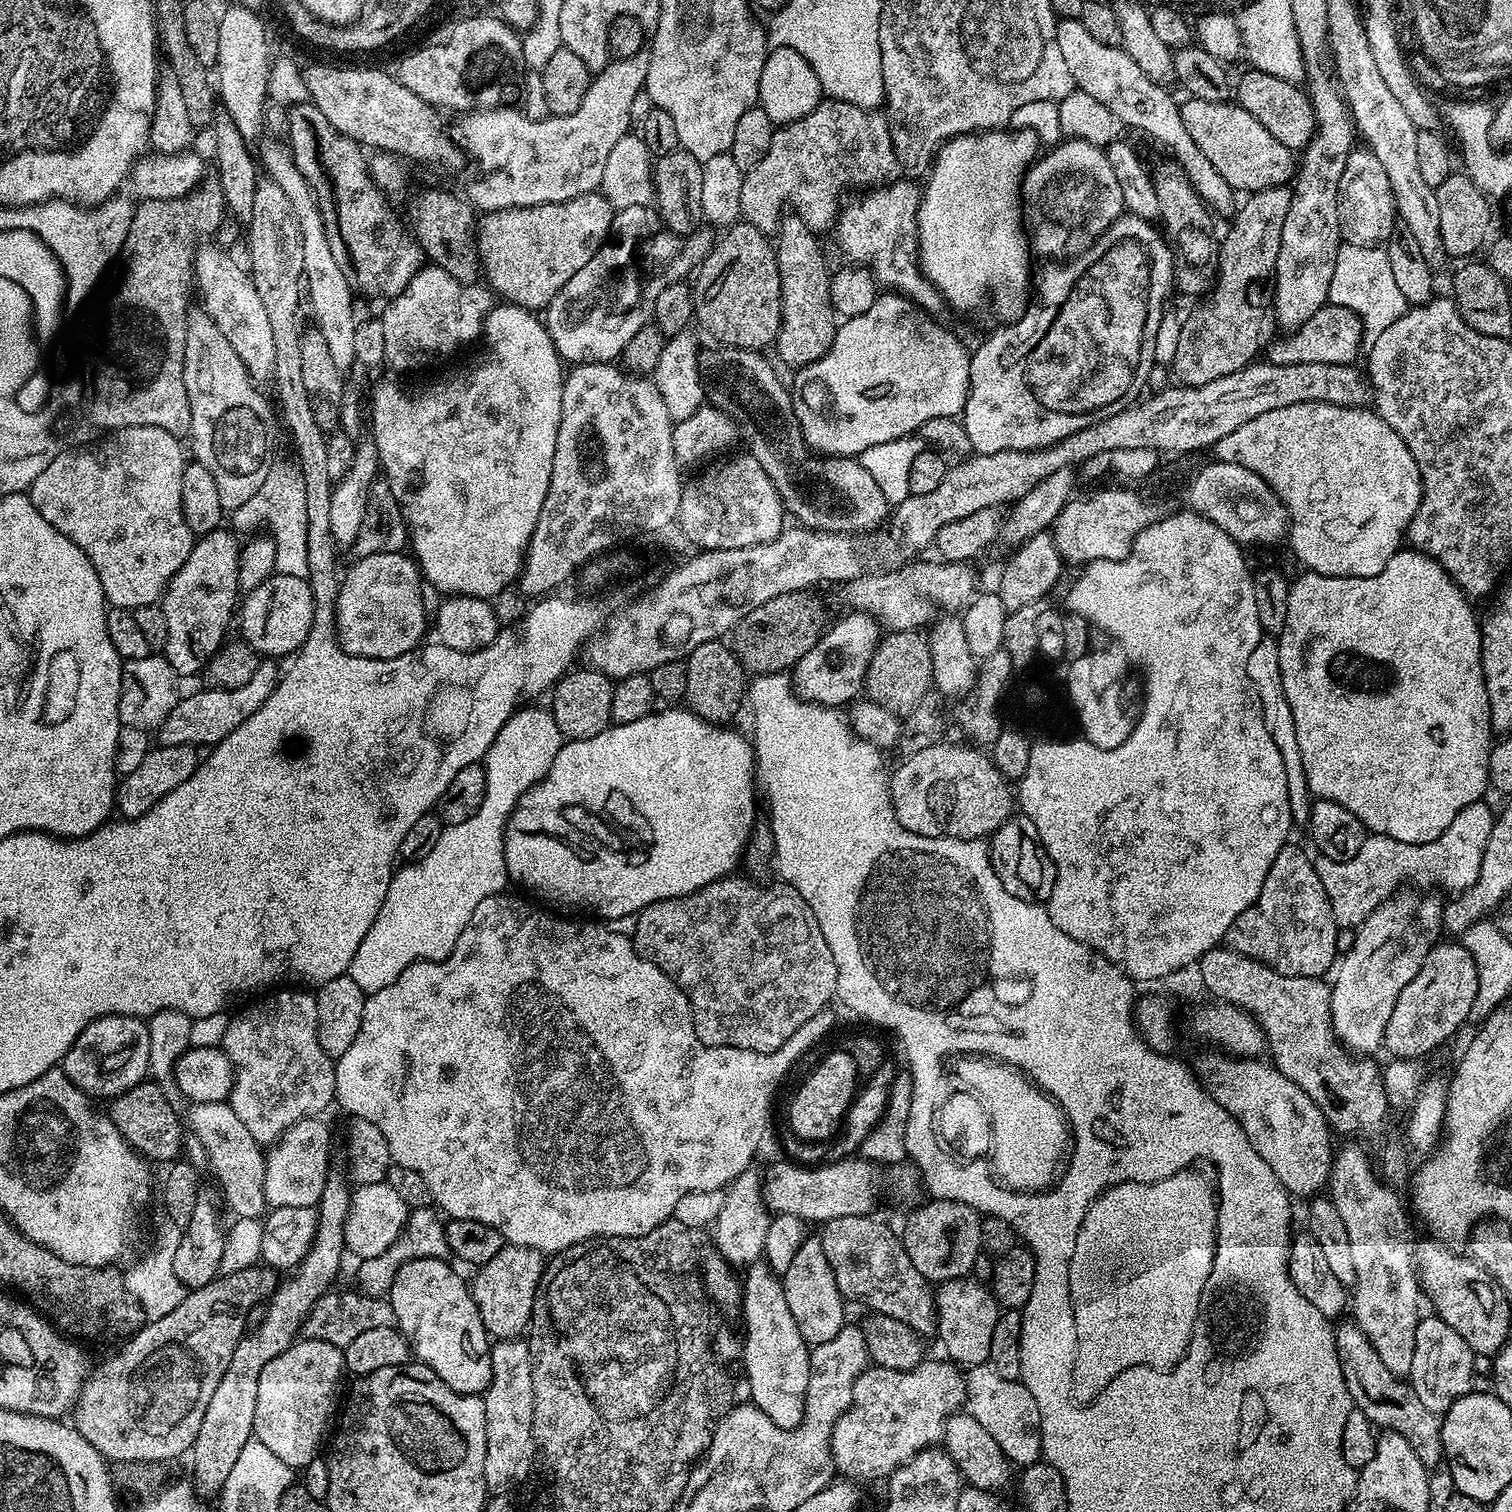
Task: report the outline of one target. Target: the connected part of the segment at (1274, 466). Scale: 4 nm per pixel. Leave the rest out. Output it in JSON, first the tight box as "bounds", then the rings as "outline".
{"bounds":[1214,402,1422,578],"outline":[[[1294,402],[1294,406],[1282,406],[1282,410],[1266,410],[1266,414],[1258,414],[1258,418],[1250,418],[1243,426],[1238,426],[1234,434],[1226,434],[1214,446],[1215,459],[1221,464],[1237,464],[1246,466],[1246,470],[1254,470],[1258,478],[1262,478],[1272,487],[1276,497],[1282,501],[1288,511],[1287,543],[1292,543],[1292,552],[1304,563],[1303,567],[1309,572],[1326,574],[1327,576],[1353,576],[1354,578],[1370,578],[1376,576],[1390,562],[1395,552],[1401,551],[1408,524],[1420,505],[1422,498],[1422,482],[1418,474],[1418,466],[1398,433],[1388,425],[1375,411],[1367,407],[1343,408],[1330,402]]]}

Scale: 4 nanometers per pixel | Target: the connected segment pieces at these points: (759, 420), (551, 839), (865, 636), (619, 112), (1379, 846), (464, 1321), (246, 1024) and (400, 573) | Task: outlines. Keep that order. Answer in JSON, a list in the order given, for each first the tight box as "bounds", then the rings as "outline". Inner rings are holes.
[{"bounds":[700,346,889,534],"outline":[[[712,346],[701,355],[700,367],[707,403],[733,420],[742,440],[744,436],[748,443],[747,451],[762,464],[785,509],[791,515],[793,512],[803,527],[819,532],[868,534],[864,532],[879,529],[889,519],[888,499],[859,459],[804,456],[806,445],[793,393],[791,396],[784,389],[764,354],[751,348]]]},{"bounds":[504,706,758,922],"outline":[[[668,706],[660,710],[652,711],[646,718],[638,718],[638,722],[626,722],[625,724],[612,724],[606,730],[602,730],[602,734],[594,734],[594,738],[582,738],[581,740],[570,740],[563,744],[558,750],[558,758],[554,758],[554,762],[550,766],[550,770],[542,777],[540,782],[531,788],[527,794],[520,799],[516,804],[516,809],[508,816],[508,824],[504,828],[504,861],[506,862],[506,870],[508,871],[509,881],[513,885],[517,884],[520,888],[525,888],[529,892],[529,897],[535,898],[537,901],[543,902],[545,905],[551,906],[556,910],[564,910],[560,908],[577,908],[577,913],[592,914],[588,912],[597,912],[599,919],[604,922],[616,922],[612,920],[620,920],[623,916],[629,918],[635,917],[642,909],[648,908],[654,902],[659,900],[669,900],[670,898],[678,898],[679,896],[688,896],[692,892],[697,892],[699,888],[714,882],[722,880],[733,875],[732,872],[736,868],[736,863],[741,863],[742,857],[747,849],[749,840],[752,839],[754,829],[757,827],[756,821],[756,792],[758,796],[758,765],[756,763],[756,754],[752,746],[752,741],[747,735],[744,736],[740,732],[735,732],[735,727],[721,726],[706,722],[700,716],[696,716],[693,712],[689,712],[684,706]]]},{"bounds":[791,611,882,708],"outline":[[[849,611],[849,616],[844,616],[836,625],[829,627],[821,636],[819,642],[796,664],[791,671],[792,689],[804,700],[809,700],[815,704],[821,704],[827,708],[840,708],[847,706],[857,699],[864,692],[864,679],[866,670],[876,653],[876,647],[880,645],[882,639],[882,629],[876,619],[869,612]]]},{"bounds":[450,51,649,213],"outline":[[[647,51],[625,60],[613,59],[591,77],[586,98],[582,98],[582,106],[574,114],[549,114],[545,120],[531,120],[519,107],[505,106],[461,115],[457,119],[460,121],[450,128],[451,138],[480,171],[480,177],[468,184],[468,203],[481,213],[497,212],[566,202],[597,191],[606,157],[618,138],[629,135],[633,127],[630,106],[638,91],[644,90],[649,70]]]},{"bounds":[1314,802,1494,929],"outline":[[[1477,802],[1466,806],[1446,826],[1446,830],[1434,842],[1425,844],[1411,844],[1410,842],[1398,842],[1398,838],[1386,838],[1375,834],[1365,835],[1362,846],[1358,849],[1358,854],[1349,860],[1331,860],[1325,856],[1317,855],[1314,863],[1318,870],[1318,878],[1322,878],[1322,890],[1326,890],[1326,898],[1330,898],[1330,910],[1334,914],[1337,925],[1341,929],[1355,929],[1374,910],[1378,910],[1380,904],[1384,904],[1389,898],[1396,895],[1405,887],[1409,880],[1409,885],[1420,890],[1432,890],[1437,884],[1440,888],[1452,892],[1448,894],[1459,894],[1465,888],[1474,886],[1478,882],[1480,871],[1482,870],[1482,854],[1486,850],[1486,842],[1490,842],[1490,830],[1494,812],[1484,805],[1484,802]]]},{"bounds":[390,1258,493,1394],"outline":[[[418,1258],[406,1262],[392,1284],[390,1299],[396,1327],[408,1340],[419,1363],[426,1365],[450,1390],[483,1394],[492,1377],[493,1341],[478,1314],[467,1279],[463,1280],[448,1260]]]},{"bounds":[222,990,336,1146],"outline":[[[308,990],[272,994],[229,1019],[222,1045],[234,1069],[232,1109],[262,1146],[275,1144],[299,1120],[324,1114],[336,1098],[336,1066],[318,1038],[315,995]]]},{"bounds":[336,551,430,660],"outline":[[[403,551],[374,553],[356,560],[352,565],[348,573],[343,573],[336,599],[336,638],[340,649],[358,658],[385,660],[398,658],[398,654],[406,654],[420,647],[425,639],[424,631],[430,628],[430,612],[424,609],[425,585],[415,559]]]}]

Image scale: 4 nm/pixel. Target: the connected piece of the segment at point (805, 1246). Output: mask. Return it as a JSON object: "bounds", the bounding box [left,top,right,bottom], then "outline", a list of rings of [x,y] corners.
{"bounds":[782,1235,846,1346],"outline":[[[809,1235],[798,1246],[798,1254],[794,1254],[794,1262],[790,1262],[790,1270],[782,1274],[786,1306],[790,1306],[790,1314],[794,1314],[794,1322],[798,1322],[798,1330],[802,1330],[802,1338],[809,1346],[830,1342],[845,1328],[844,1306],[846,1299],[839,1292],[834,1270],[826,1260],[820,1236]]]}

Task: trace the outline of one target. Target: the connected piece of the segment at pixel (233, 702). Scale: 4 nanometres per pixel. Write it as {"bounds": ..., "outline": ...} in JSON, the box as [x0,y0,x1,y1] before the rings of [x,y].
{"bounds":[159,662,278,746],"outline":[[[261,662],[258,670],[254,670],[254,678],[250,678],[246,686],[237,688],[208,686],[205,687],[205,692],[192,692],[189,696],[188,693],[181,695],[176,701],[174,710],[166,714],[166,722],[162,722],[159,726],[159,743],[164,746],[220,744],[222,738],[234,734],[234,730],[238,730],[238,726],[242,726],[242,722],[246,722],[246,718],[250,718],[250,714],[254,714],[254,710],[258,710],[258,706],[262,706],[262,702],[266,702],[266,698],[270,698],[270,694],[276,689],[278,668],[276,672],[272,664],[275,663]]]}

